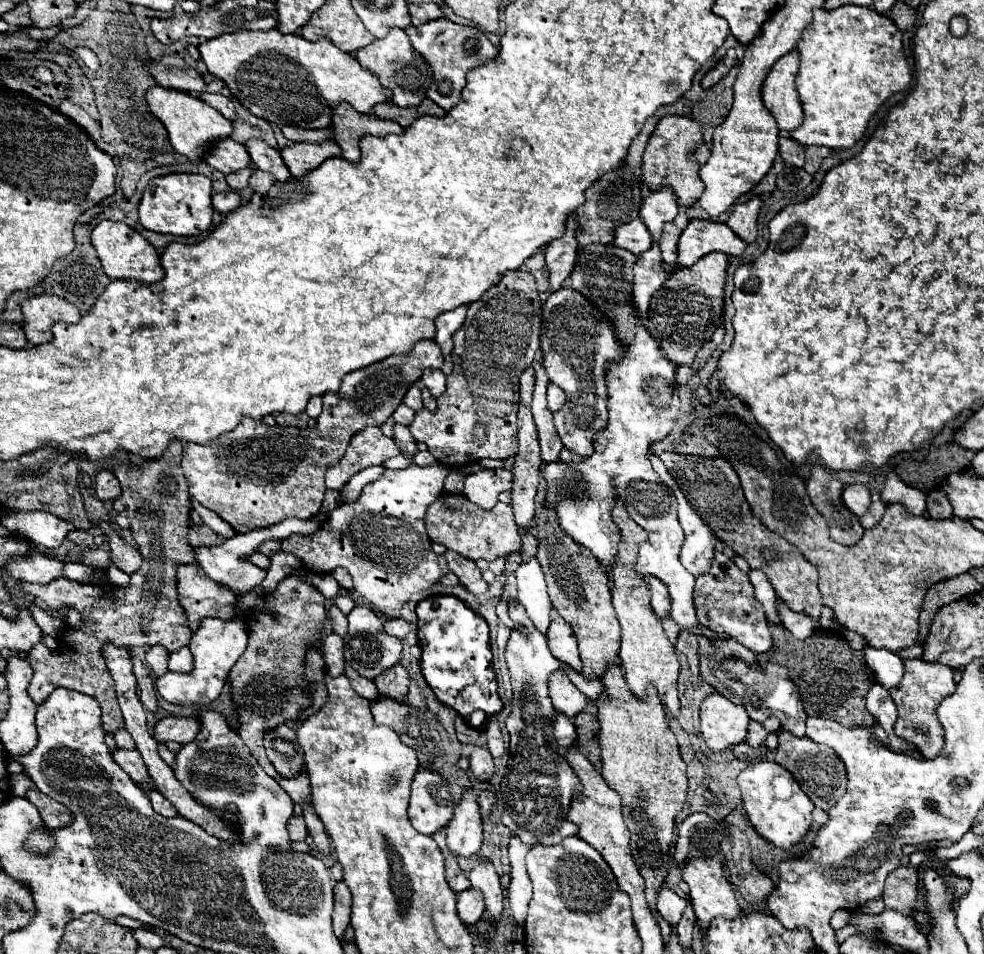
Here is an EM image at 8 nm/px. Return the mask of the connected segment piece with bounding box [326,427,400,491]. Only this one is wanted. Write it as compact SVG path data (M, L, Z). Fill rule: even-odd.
M380 427L364 429L362 433L358 433L350 439L350 445L348 445L344 457L340 459L340 463L326 471L326 487L340 491L354 473L358 473L370 465L382 465L386 459L390 459L398 453L400 453L400 449L394 445L394 441L390 437L386 437L380 431Z

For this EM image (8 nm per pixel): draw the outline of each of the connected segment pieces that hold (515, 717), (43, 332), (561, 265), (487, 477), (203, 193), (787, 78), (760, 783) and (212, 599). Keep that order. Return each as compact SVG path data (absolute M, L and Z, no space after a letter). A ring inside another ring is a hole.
M514 599L510 601L510 619L516 627L506 645L506 663L512 675L514 707L506 719L506 729L510 733L510 767L500 783L504 809L502 823L530 847L538 843L558 845L564 837L576 835L578 831L578 827L566 819L572 795L578 791L578 781L570 763L556 753L552 731L554 705L548 695L548 677L562 663L550 653L546 635L534 627L522 603ZM522 629L526 629L528 635L524 635Z
M36 295L22 303L24 335L32 345L42 345L52 339L52 325L58 321L76 323L80 311L62 297Z
M574 217L566 221L566 233L552 241L546 249L546 269L548 269L548 291L558 291L566 277L570 277L576 263L576 231L578 223Z
M480 469L466 475L464 495L484 509L492 509L502 491L510 491L512 473L508 469Z
M172 173L156 177L144 189L138 211L140 223L150 231L184 237L202 235L212 225L212 181L198 173Z
M796 49L786 53L774 63L762 85L762 101L778 121L780 131L794 131L804 121L804 109L796 91L798 63Z
M758 761L746 767L744 771L740 771L736 781L742 791L744 811L752 827L764 841L780 849L790 849L808 835L810 825L812 825L814 803L800 789L798 781L782 765L772 763L772 761Z
M180 565L178 567L178 599L186 609L190 629L196 631L200 619L220 617L232 619L236 615L236 595L210 583L206 573L198 565Z

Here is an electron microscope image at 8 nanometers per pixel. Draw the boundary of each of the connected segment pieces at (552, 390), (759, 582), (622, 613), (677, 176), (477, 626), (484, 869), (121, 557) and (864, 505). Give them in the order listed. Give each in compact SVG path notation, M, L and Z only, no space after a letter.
M550 383L548 385L548 409L552 411L552 413L556 413L560 407L562 407L562 401L564 401L566 397L564 397L564 391L558 387L558 385L554 385L554 383Z
M748 571L748 577L754 585L754 591L756 591L756 599L762 603L764 607L764 613L766 613L766 619L770 625L782 625L780 617L778 617L778 599L776 599L776 593L774 593L774 587L772 583L768 581L768 577L762 573L762 571Z
M616 503L614 511L614 521L622 531L622 541L618 545L618 563L612 571L612 605L616 609L620 627L622 627L622 643L620 643L620 659L622 659L622 669L626 683L630 691L638 699L646 699L646 687L652 685L658 689L658 695L662 699L662 705L666 711L670 711L674 717L678 717L680 711L680 701L678 701L678 691L676 691L676 679L678 679L678 657L674 653L672 643L668 641L660 619L650 607L650 591L648 585L642 577L636 573L636 559L638 559L638 549L646 541L648 533L634 523L634 519L628 517L626 509L622 503Z
M668 115L668 117L660 119L660 123L644 151L642 177L644 177L646 185L650 187L650 191L658 191L662 187L672 187L678 197L678 205L688 209L698 201L698 197L704 191L702 181L698 177L698 169L706 163L708 157L710 157L710 151L708 151L706 143L702 141L702 131L700 131L698 123L692 121L690 117Z
M452 595L428 597L418 603L416 613L418 639L422 647L420 669L438 701L458 711L466 721L478 709L482 709L488 717L502 711L502 701L498 697L498 685L492 671L486 621Z
M480 863L478 867L474 867L468 875L470 883L474 889L478 889L484 895L486 901L486 913L490 917L492 923L496 923L502 917L504 911L504 893L502 893L502 885L500 885L500 877L494 871L492 863Z
M104 519L102 521L102 527L104 527L104 533L108 533L110 537L110 545L114 549L114 557L112 557L112 563L122 569L124 573L132 575L134 571L138 571L140 563L142 563L142 557L138 553L138 549L134 549L132 545L128 545L110 525L110 519Z
M848 485L844 487L844 503L852 513L862 517L872 503L872 493L866 485Z

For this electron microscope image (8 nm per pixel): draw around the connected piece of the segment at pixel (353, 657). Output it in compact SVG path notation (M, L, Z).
M364 605L354 607L348 615L348 623L350 623L350 629L348 629L348 635L344 637L344 657L346 657L346 663L352 669L356 669L362 677L376 679L386 669L400 663L402 641L386 635L382 627L382 619L370 607L364 607Z

